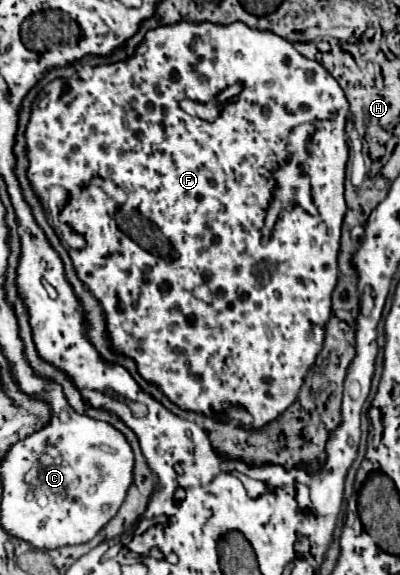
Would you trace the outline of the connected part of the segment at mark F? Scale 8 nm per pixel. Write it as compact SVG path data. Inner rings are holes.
M171 23L171 25L161 25L157 29L151 29L145 33L145 39L139 43L139 47L135 49L135 53L131 57L127 57L125 61L105 63L105 65L93 67L93 77L87 79L87 83L83 83L79 77L53 79L49 83L49 105L45 109L31 113L27 129L25 129L27 159L29 159L27 178L40 200L43 203L48 200L44 205L48 222L54 228L61 243L66 248L70 248L69 256L72 262L79 263L75 267L77 277L85 283L85 287L93 293L93 297L103 307L103 315L105 315L105 323L107 323L105 337L109 341L109 347L115 355L133 359L137 365L137 373L145 381L159 385L159 389L165 393L165 397L171 403L175 403L179 409L195 411L195 413L201 413L207 417L209 415L215 417L219 413L225 413L227 407L239 405L239 407L249 411L249 415L255 419L257 427L263 427L271 421L277 421L281 417L281 413L297 401L301 385L303 385L309 369L313 367L313 363L323 347L325 325L331 317L331 293L335 289L337 273L339 273L337 255L339 255L339 241L341 241L341 223L343 223L343 215L347 211L347 205L343 199L345 165L349 159L349 145L347 145L347 137L345 137L347 113L349 113L349 103L345 99L343 89L317 61L303 57L283 37L279 37L271 31L251 29L245 23L229 23L229 25ZM237 83L243 85L243 91L239 93L238 97L223 105L219 119L213 123L203 121L199 117L191 117L179 107L179 101L183 97L205 103L205 101L213 99L219 91L223 91L225 87ZM313 120L315 120L317 133L311 139L311 157L307 161L307 167L309 167L309 175L317 177L317 179L313 179L315 183L311 183L311 191L315 189L313 191L313 205L317 207L317 215L309 217L303 209L293 207L289 213L281 215L281 219L275 225L275 231L271 233L271 239L263 241L261 229L264 224L265 209L271 205L271 201L275 199L275 193L277 193L275 191L277 179L275 179L273 171L289 161L285 137L289 137L293 127L313 122ZM283 255L287 255L287 263L283 263L283 267L279 267L279 259Z

